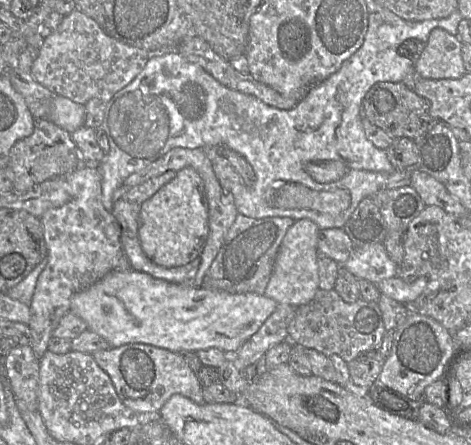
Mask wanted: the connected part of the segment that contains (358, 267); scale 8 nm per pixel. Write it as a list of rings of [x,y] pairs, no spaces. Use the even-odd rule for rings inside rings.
[[[383,243],[354,248],[342,266],[357,279],[365,279],[374,284],[398,274],[398,266],[388,256]]]

